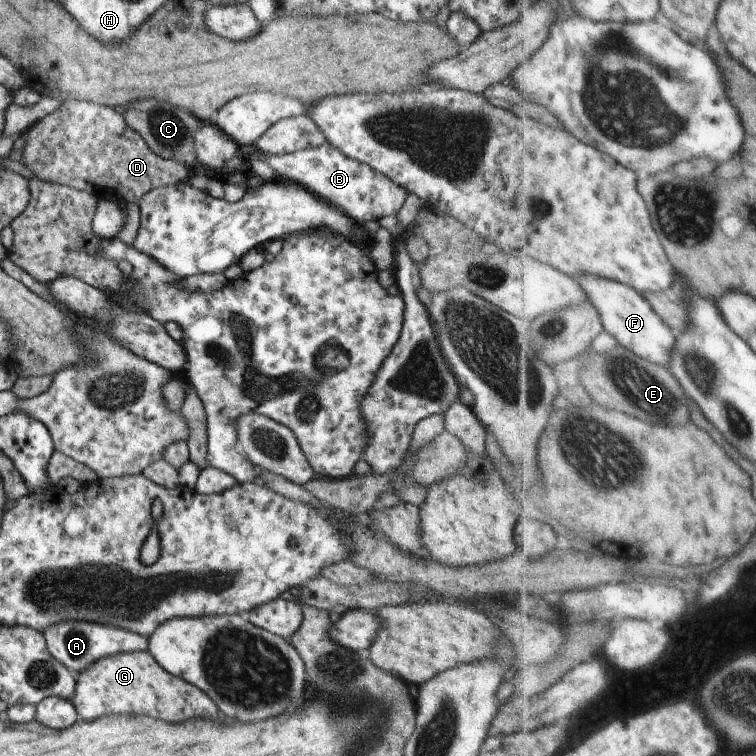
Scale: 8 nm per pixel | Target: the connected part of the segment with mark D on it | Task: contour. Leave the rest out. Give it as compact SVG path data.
M86 100L62 102L61 108L36 122L22 135L26 138L26 144L21 162L30 172L34 172L36 179L86 191L95 195L98 200L138 203L145 193L164 186L187 182L193 174L186 164L157 156L148 147L144 138L130 128L124 122L124 116L118 114L114 108Z

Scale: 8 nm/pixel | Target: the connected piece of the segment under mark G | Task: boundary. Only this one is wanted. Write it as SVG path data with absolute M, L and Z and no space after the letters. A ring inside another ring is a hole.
M122 652L96 660L92 666L76 674L76 690L73 700L76 714L84 720L94 720L104 714L150 714L166 722L184 722L192 716L218 718L214 702L182 678L172 676L146 652Z

